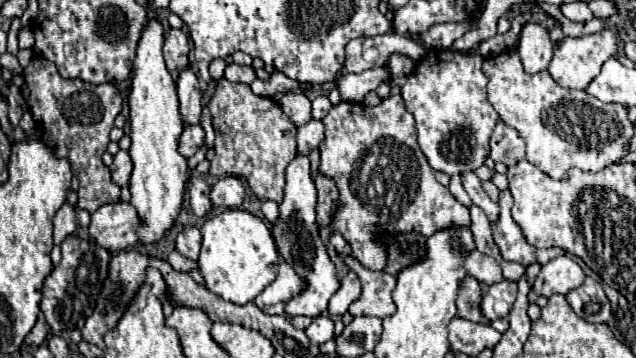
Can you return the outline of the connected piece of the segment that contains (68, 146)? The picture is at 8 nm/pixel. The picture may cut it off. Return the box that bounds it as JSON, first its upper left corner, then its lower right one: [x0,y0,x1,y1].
[23,55,123,211]

